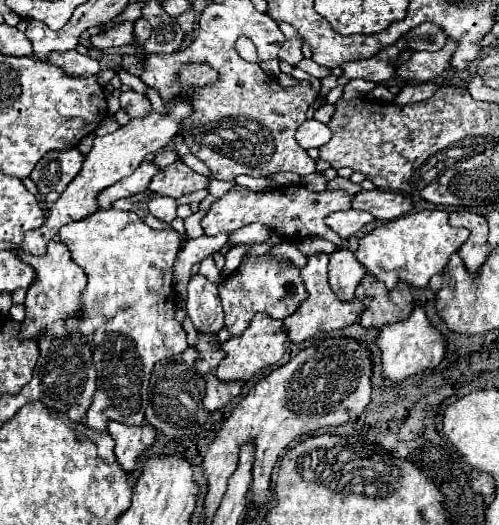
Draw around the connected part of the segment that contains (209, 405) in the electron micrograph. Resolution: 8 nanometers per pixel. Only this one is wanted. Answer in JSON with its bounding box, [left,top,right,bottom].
[203,374,243,412]

